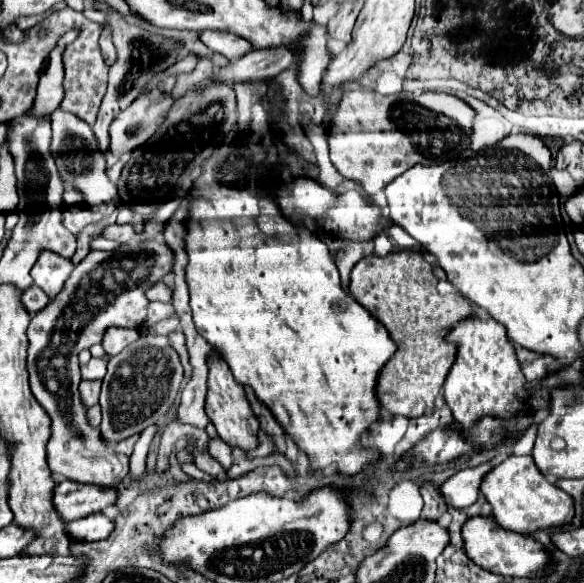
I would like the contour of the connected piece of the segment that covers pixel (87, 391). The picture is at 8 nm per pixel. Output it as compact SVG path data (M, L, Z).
M82 381L80 383L80 393L82 393L82 401L86 407L92 407L98 403L100 385L102 385L102 381Z

